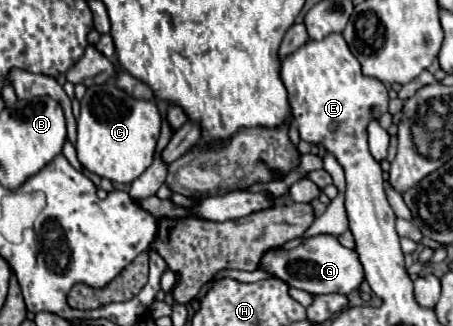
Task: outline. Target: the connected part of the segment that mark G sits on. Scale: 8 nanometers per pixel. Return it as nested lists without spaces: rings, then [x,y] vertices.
[[[329,234],[313,236],[313,238],[305,240],[299,248],[289,250],[289,252],[273,248],[263,256],[261,268],[275,274],[277,278],[287,282],[289,286],[305,290],[313,296],[331,294],[331,292],[351,294],[351,292],[359,290],[361,282],[365,280],[363,266],[359,262],[359,256],[355,254],[355,250],[341,246],[339,240],[335,236],[329,236]]]

